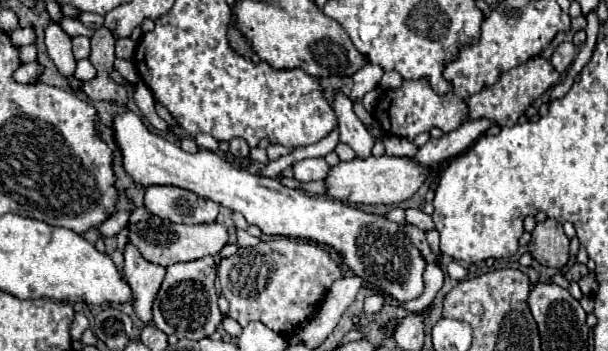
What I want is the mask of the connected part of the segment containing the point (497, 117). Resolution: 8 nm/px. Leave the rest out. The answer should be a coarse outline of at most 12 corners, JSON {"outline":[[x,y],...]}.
{"outline":[[544,56],[466,98],[468,120],[514,126],[560,74]]}

